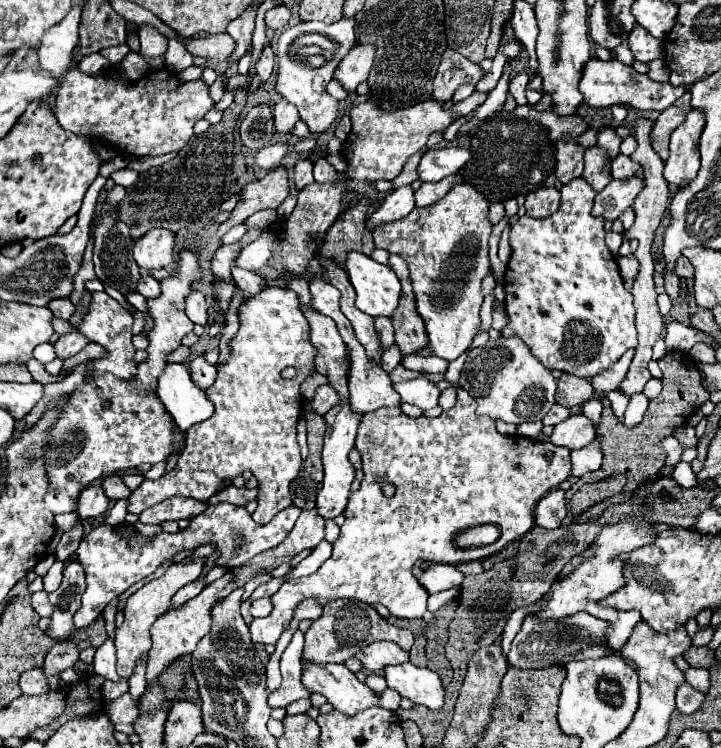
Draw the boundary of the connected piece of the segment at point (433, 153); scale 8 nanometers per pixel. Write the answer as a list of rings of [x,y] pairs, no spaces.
[[[440,148],[428,150],[422,154],[418,166],[418,180],[422,182],[440,182],[442,178],[456,174],[460,166],[470,160],[470,152],[464,148]]]

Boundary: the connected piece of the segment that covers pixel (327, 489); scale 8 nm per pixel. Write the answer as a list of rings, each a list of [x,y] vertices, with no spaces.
[[[342,398],[342,402],[338,406],[334,406],[330,412],[326,412],[326,416],[324,416],[324,420],[326,420],[324,452],[322,452],[322,464],[324,464],[324,482],[322,484],[324,486],[316,498],[316,508],[322,518],[336,518],[338,514],[342,514],[346,510],[348,496],[350,496],[350,484],[354,480],[354,468],[348,460],[348,452],[354,448],[356,428],[358,428],[360,418],[362,418],[362,414],[358,416],[358,412],[352,412],[348,408],[348,398]]]

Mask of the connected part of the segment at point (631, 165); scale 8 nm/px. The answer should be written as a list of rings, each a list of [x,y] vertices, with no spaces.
[[[618,154],[614,160],[612,160],[612,176],[614,178],[630,178],[634,176],[636,172],[640,170],[640,166],[636,162],[632,162],[628,156],[624,154]]]

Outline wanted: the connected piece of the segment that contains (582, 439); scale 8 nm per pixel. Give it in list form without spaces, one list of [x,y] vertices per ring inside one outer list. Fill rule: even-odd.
[[[572,414],[564,422],[554,426],[550,442],[574,450],[574,448],[584,448],[594,438],[596,438],[596,430],[590,418],[586,418],[584,414]]]

